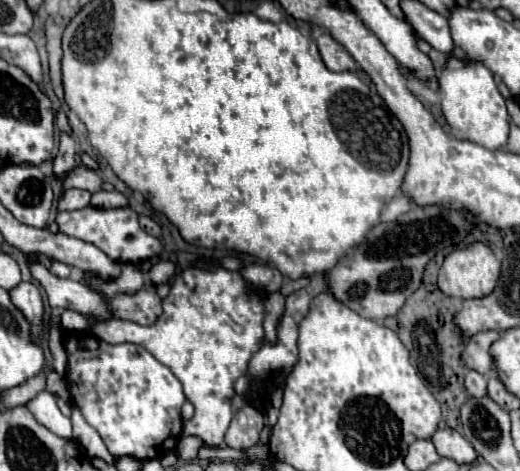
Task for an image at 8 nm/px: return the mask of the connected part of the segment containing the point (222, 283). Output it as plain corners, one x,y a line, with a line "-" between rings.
187,267
175,277
171,293
163,299
163,315
151,327
109,319
95,323
89,333
109,343
129,341
149,349
181,381
187,399
195,405
193,419
183,423
183,435
197,435
207,445
219,447
233,417
233,383
245,375
251,355
265,337
263,299
237,271

